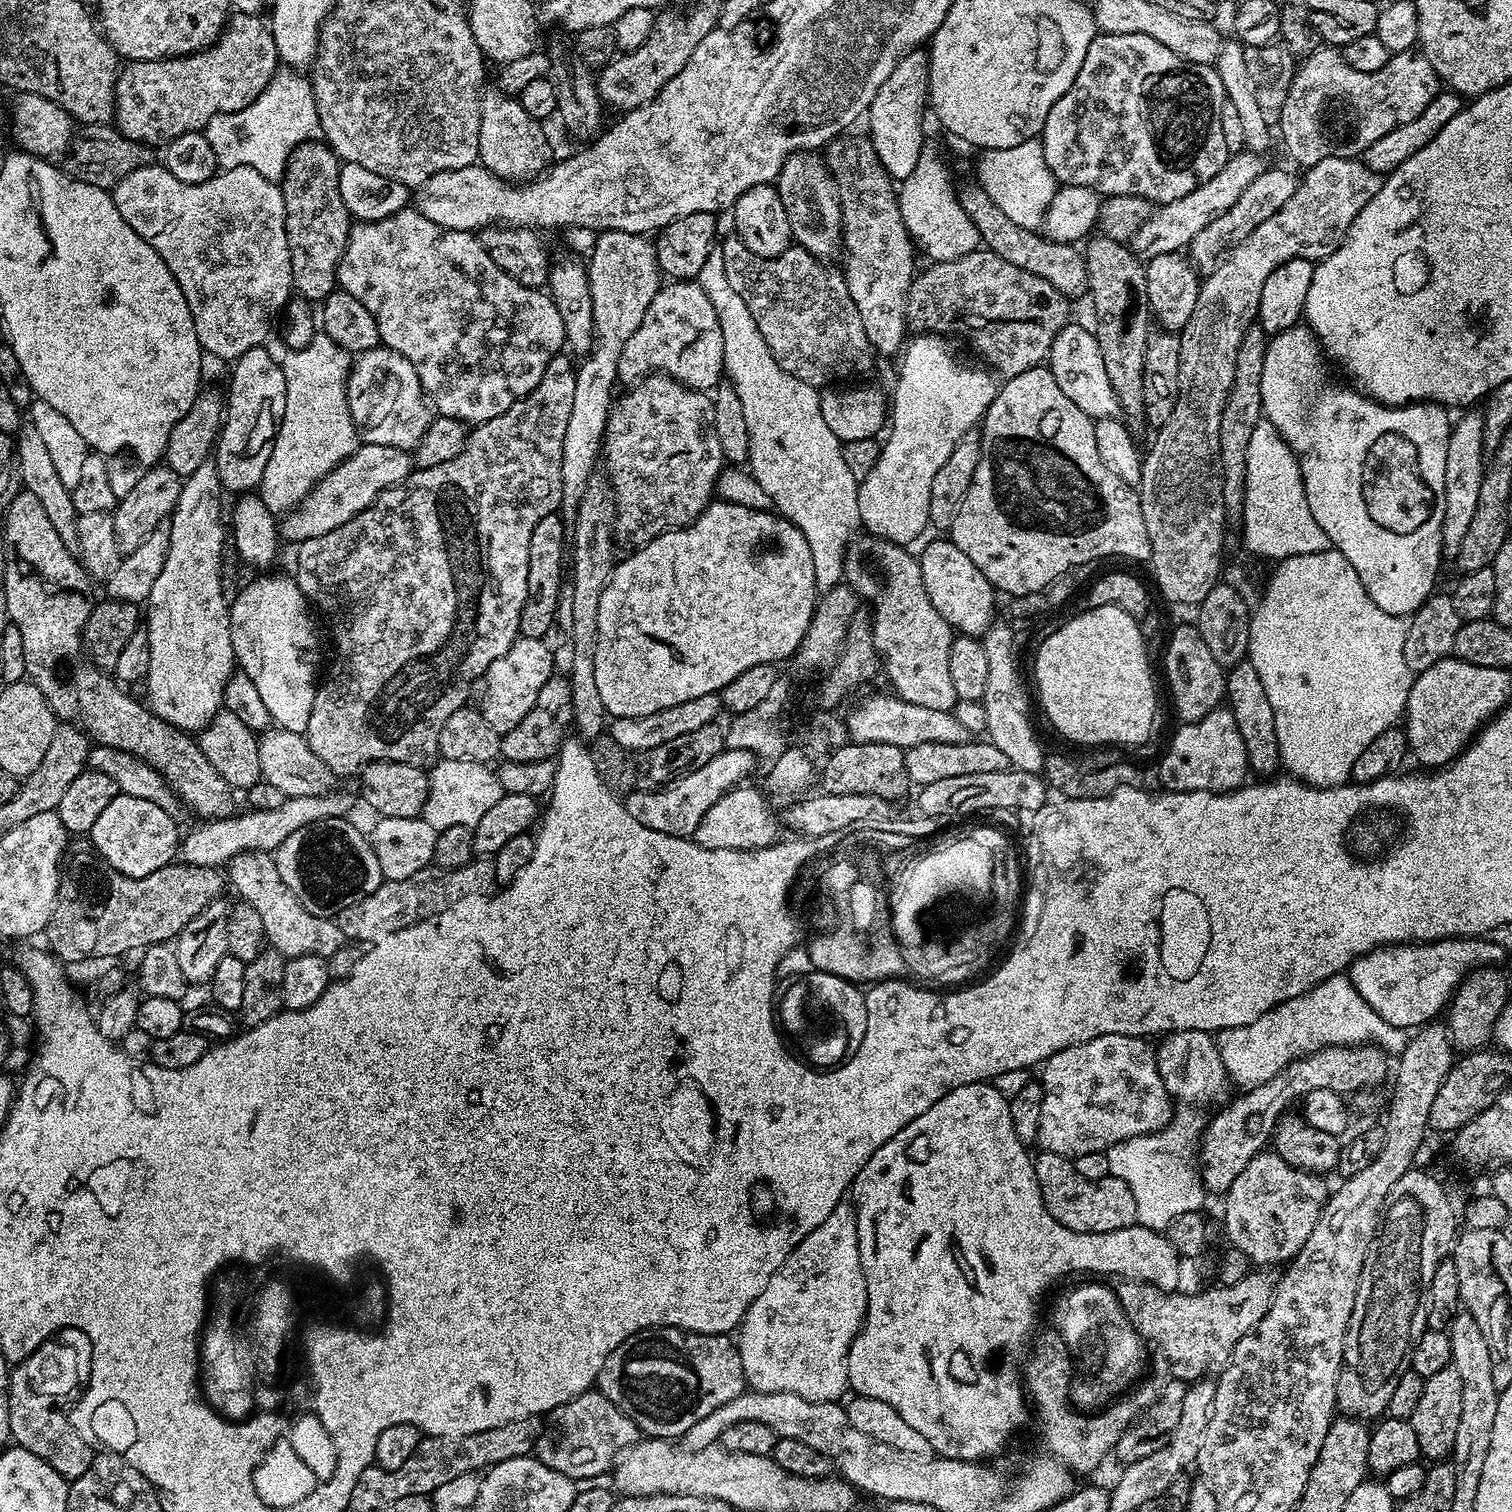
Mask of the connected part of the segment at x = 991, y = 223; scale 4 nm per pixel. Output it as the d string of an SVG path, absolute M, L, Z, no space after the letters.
M963 190L959 200L973 224L977 226L977 232L987 251L998 254L998 258L1006 258L1010 266L1018 266L1030 274L1046 278L1046 282L1050 282L1050 286L1054 286L1054 290L1061 292L1065 298L1073 298L1072 296L1083 293L1085 295L1089 291L1088 264L1084 261L1083 251L1076 244L1057 244L1055 240L1047 239L1031 228L1023 228L1010 222L1010 218L1006 218L1006 214L998 210L998 206L983 190Z

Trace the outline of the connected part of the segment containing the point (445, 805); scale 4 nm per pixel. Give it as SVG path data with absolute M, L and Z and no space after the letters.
M441 759L430 772L430 794L426 798L422 818L430 822L437 832L450 826L473 829L478 818L482 818L482 814L486 814L486 810L490 810L490 806L494 806L494 802L498 802L505 794L500 779L489 767L474 762Z

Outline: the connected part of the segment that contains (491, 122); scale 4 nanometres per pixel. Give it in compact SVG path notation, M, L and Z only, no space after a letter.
M499 90L490 92L480 101L479 163L501 180L509 182L527 181L531 172L543 173L553 163L554 147L540 129L541 121L530 118L530 114L522 110L519 99L506 96Z

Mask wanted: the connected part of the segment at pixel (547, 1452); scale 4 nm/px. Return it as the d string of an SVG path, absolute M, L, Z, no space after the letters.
M584 1390L578 1398L558 1406L543 1417L534 1440L534 1455L562 1475L577 1482L588 1482L592 1480L591 1476L602 1475L608 1467L609 1471L617 1457L637 1443L641 1436L639 1423L622 1414L610 1398L598 1390Z

